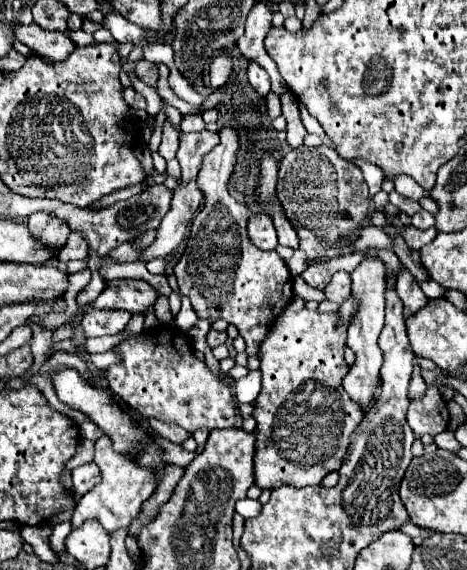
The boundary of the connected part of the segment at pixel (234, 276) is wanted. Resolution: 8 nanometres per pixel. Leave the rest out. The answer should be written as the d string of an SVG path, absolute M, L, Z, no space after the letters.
M223 126L219 130L221 142L203 156L203 166L197 174L197 184L199 190L203 192L203 204L199 214L195 216L191 224L191 236L185 248L185 254L181 260L175 264L175 276L181 294L185 294L191 300L191 306L195 314L201 320L227 320L229 324L235 324L239 328L239 334L245 338L247 344L247 356L255 356L259 352L261 342L265 340L271 324L275 318L287 308L287 304L293 300L293 276L285 264L285 260L275 252L275 250L259 250L257 246L251 244L247 236L247 214L249 208L245 204L239 204L233 200L227 192L227 182L233 174L235 162L237 162L237 152L239 152L239 132L233 126Z

